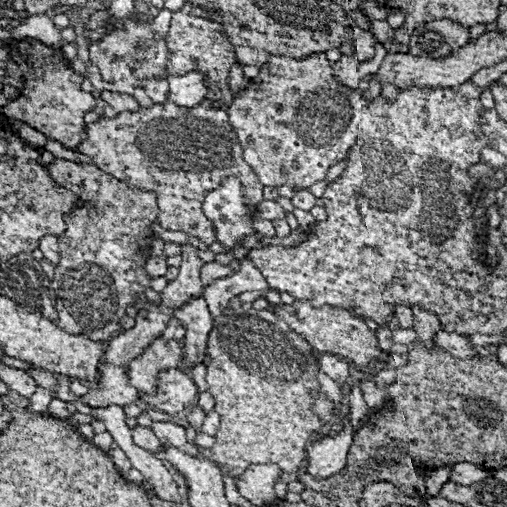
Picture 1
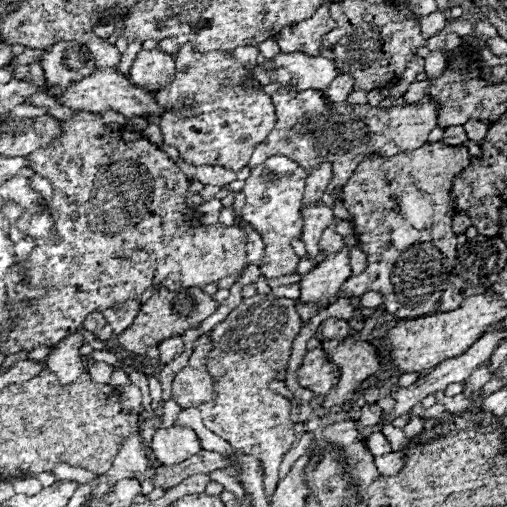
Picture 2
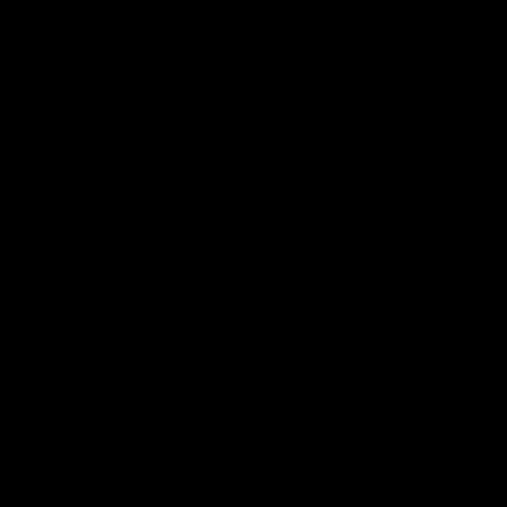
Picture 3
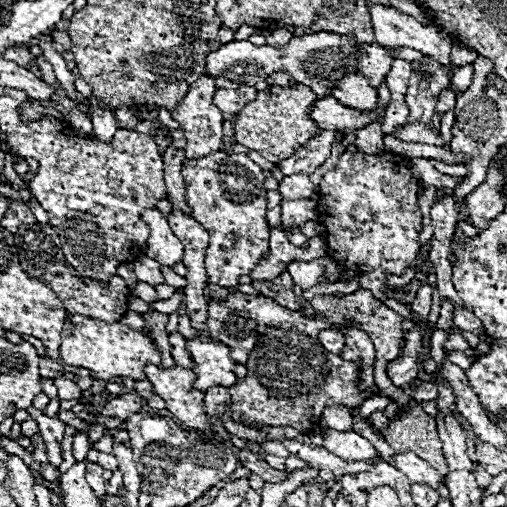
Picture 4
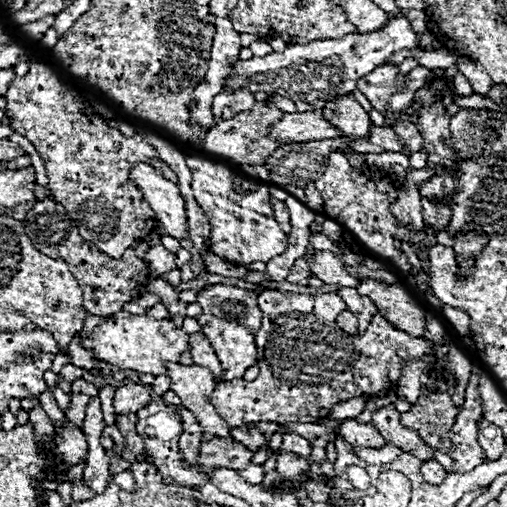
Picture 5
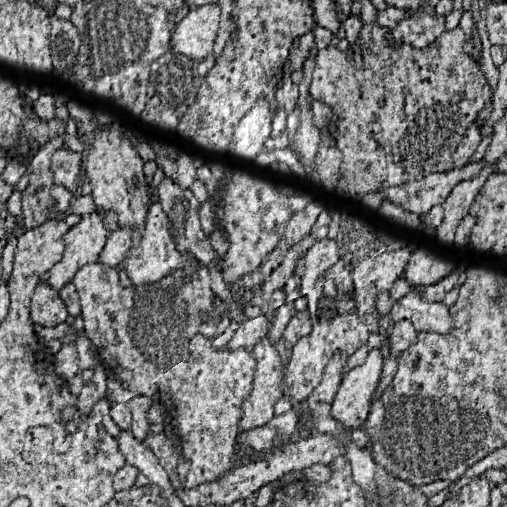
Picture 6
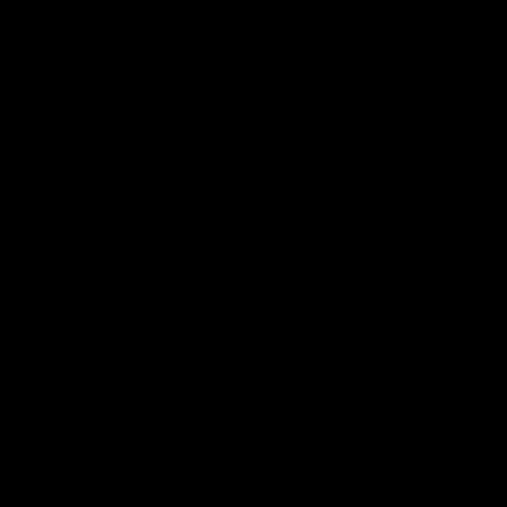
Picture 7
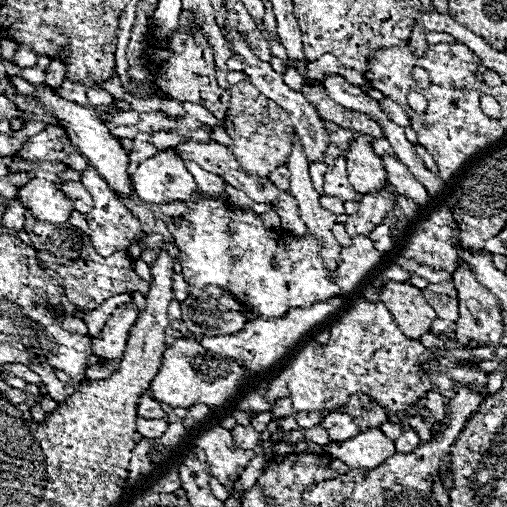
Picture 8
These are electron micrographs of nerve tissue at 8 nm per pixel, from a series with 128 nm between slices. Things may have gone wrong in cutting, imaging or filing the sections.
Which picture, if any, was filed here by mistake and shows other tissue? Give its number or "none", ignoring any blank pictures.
none

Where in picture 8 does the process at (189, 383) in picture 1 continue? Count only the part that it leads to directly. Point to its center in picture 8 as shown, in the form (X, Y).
(268, 348)

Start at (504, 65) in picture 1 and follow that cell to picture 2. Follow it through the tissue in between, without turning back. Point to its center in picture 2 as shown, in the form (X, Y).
(41, 101)

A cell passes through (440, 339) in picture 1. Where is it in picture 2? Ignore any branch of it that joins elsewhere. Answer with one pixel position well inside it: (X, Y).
(22, 370)

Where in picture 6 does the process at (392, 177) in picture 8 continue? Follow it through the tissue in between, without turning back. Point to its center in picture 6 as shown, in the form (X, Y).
(349, 407)

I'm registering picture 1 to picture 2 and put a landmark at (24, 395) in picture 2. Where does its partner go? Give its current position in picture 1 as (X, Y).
(479, 380)

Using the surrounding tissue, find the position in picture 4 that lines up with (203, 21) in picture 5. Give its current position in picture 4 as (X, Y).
(211, 11)

